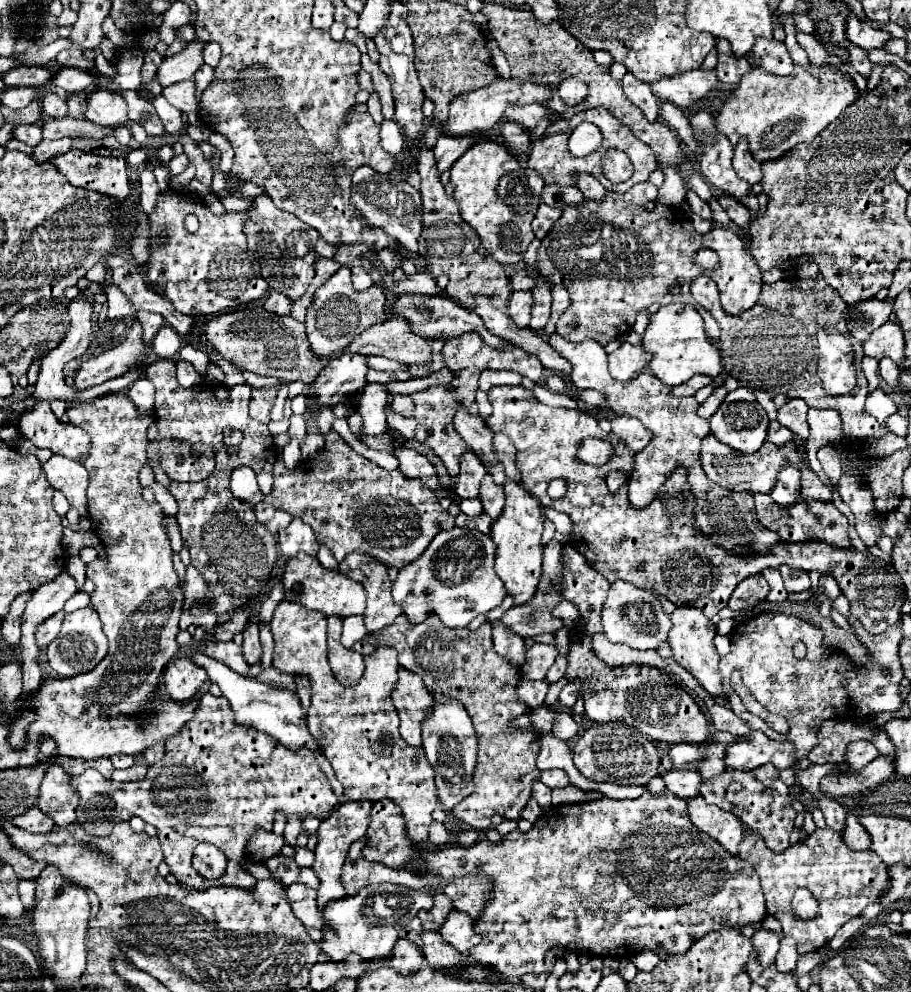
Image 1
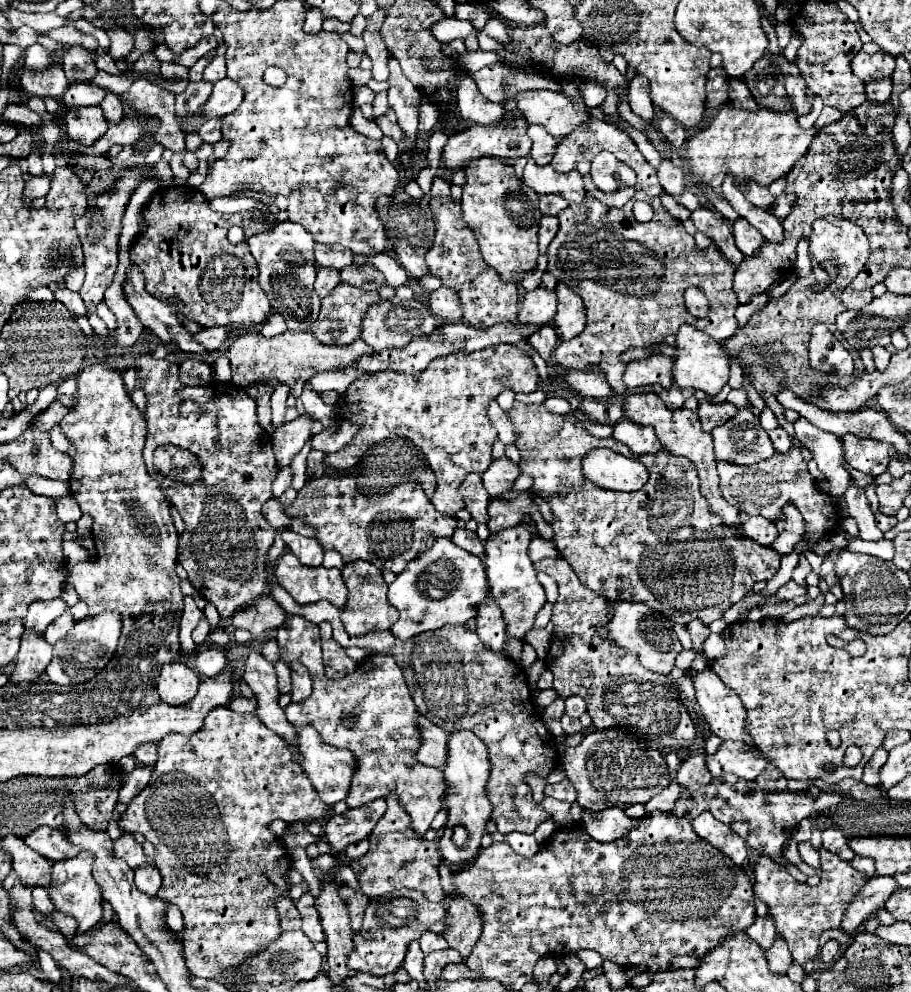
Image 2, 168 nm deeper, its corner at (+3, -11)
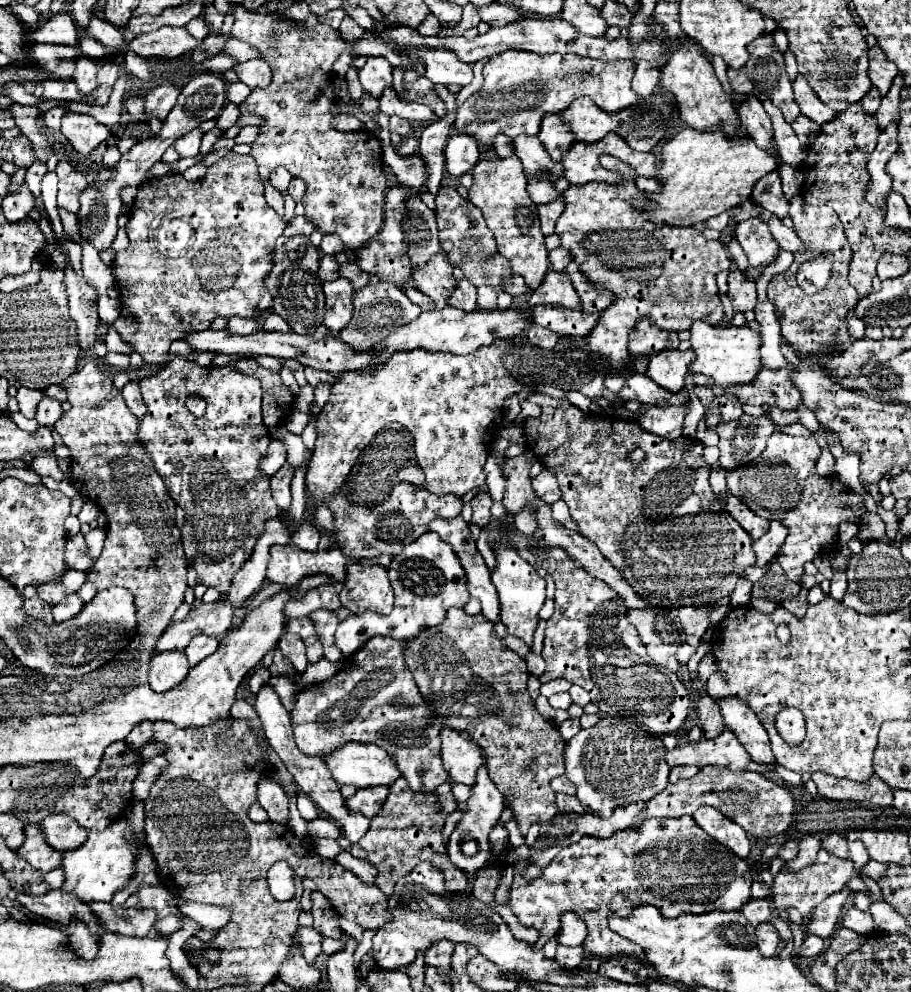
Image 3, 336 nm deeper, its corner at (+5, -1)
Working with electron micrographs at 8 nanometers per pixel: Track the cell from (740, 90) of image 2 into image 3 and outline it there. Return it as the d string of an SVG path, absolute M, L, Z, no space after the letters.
M747 96L745 102L739 104L737 108L741 122L747 126L751 138L755 140L755 144L761 150L771 152L771 138L773 138L773 126L771 126L771 118L767 116L767 112L763 110L761 102L757 100L757 96Z

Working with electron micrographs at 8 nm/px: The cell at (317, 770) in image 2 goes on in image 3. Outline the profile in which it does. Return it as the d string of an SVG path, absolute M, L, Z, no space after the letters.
M345 744L327 758L327 766L341 786L391 786L401 776L393 756L373 744Z

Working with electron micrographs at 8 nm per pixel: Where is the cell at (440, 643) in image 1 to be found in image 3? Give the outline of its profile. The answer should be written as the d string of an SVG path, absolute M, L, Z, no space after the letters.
M453 608L449 610L441 626L425 630L425 634L409 640L409 650L405 650L405 662L425 702L429 702L429 708L443 718L445 726L469 734L483 748L483 754L487 756L489 778L503 794L505 806L513 810L515 820L521 826L521 834L527 836L529 826L535 822L541 824L551 820L559 810L555 804L555 792L551 790L549 782L555 776L565 774L565 740L561 738L557 726L545 720L535 710L533 700L527 692L529 674L525 660L501 646L501 640L493 634L493 622L489 622L483 614L469 616L461 608Z

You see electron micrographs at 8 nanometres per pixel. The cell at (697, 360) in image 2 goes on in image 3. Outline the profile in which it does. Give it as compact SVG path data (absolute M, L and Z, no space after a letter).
M693 322L691 326L691 344L695 352L695 362L691 364L691 372L699 372L705 376L711 376L721 388L727 388L729 384L749 384L755 380L755 376L761 372L761 338L755 330L741 326L711 326L707 322Z

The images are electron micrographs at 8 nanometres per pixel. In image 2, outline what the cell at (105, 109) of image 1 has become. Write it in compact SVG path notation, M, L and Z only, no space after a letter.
M83 106L71 108L65 114L65 128L73 140L81 144L93 144L109 128L109 122L103 116L101 106Z

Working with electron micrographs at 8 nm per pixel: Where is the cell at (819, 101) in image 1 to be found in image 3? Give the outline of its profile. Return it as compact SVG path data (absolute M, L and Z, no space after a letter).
M683 128L661 148L657 172L659 190L643 194L643 198L651 200L655 208L635 210L657 226L693 226L725 210L741 206L751 194L753 184L765 174L773 172L777 164L777 156L765 150L757 150L753 140L735 144L727 142L723 132L699 132L693 128Z

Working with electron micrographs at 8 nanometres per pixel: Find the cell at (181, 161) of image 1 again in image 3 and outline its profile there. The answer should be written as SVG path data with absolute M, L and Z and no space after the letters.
M199 128L197 130L191 130L191 134L187 134L185 138L181 138L181 142L175 142L175 150L179 152L181 158L189 158L189 156L197 156L199 154L199 148L201 148L201 138L203 138L205 132L201 132Z

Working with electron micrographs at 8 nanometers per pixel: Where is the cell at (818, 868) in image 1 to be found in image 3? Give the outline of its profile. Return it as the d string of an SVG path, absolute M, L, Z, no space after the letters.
M819 850L815 864L803 868L801 872L795 872L795 874L779 872L775 876L775 884L771 888L773 904L777 910L797 908L803 914L803 918L811 918L811 912L817 908L817 904L821 904L821 900L825 900L829 894L835 894L837 890L841 890L855 872L857 870L853 870L853 862L845 862L825 850Z

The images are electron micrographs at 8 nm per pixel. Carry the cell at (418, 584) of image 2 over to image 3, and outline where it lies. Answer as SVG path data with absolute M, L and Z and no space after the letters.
M425 532L413 544L405 546L397 556L393 556L387 570L391 586L395 590L395 608L387 616L361 612L351 614L343 622L339 622L335 630L335 644L345 658L355 654L361 644L365 644L377 634L391 636L395 640L411 640L423 630L439 626L451 606L463 608L469 600L469 592L465 586L465 570L461 570L453 548L447 542L441 542L441 538L437 538L437 534L433 532Z

